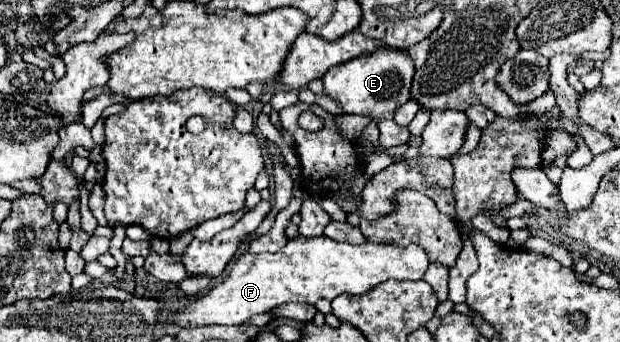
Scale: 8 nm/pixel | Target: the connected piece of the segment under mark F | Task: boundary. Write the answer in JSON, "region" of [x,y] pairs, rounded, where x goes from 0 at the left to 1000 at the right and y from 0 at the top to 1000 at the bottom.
{"region":[[[481,690],[445,743],[390,743],[361,825],[348,830],[319,883],[287,912],[277,942],[290,953],[335,953],[361,947],[381,953],[410,918],[426,918],[442,895],[465,883],[506,889],[513,871],[539,877],[545,860],[590,860],[623,819],[677,819],[690,789],[690,743],[681,719],[658,713],[606,713],[587,702],[584,713],[545,708],[529,690],[490,696]]]}

